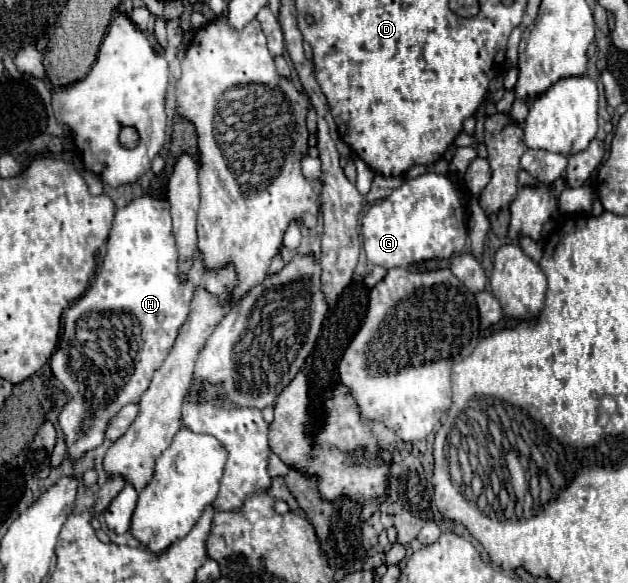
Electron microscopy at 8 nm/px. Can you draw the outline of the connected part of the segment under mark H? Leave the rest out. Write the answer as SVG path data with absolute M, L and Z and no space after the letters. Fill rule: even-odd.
M143 194L131 200L125 208L117 210L107 240L107 254L103 266L97 272L89 290L63 312L63 336L57 352L51 356L53 376L69 394L69 402L59 412L59 426L65 432L67 454L71 458L81 458L87 450L99 446L105 440L105 428L113 414L119 412L125 404L139 402L141 394L151 382L153 372L161 366L171 346L175 344L177 332L189 314L189 302L199 286L205 286L217 296L227 296L235 286L235 272L233 268L223 268L219 272L205 270L201 254L197 254L193 268L185 276L185 282L179 280L177 248L171 230L167 200Z

